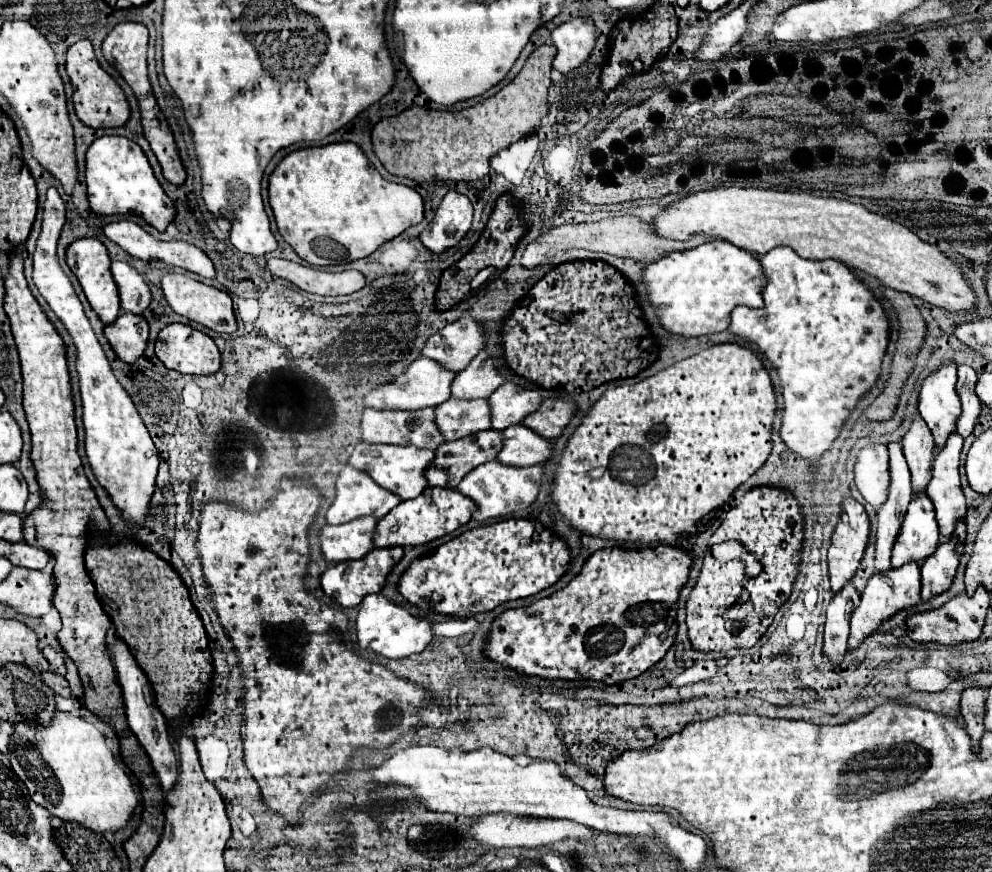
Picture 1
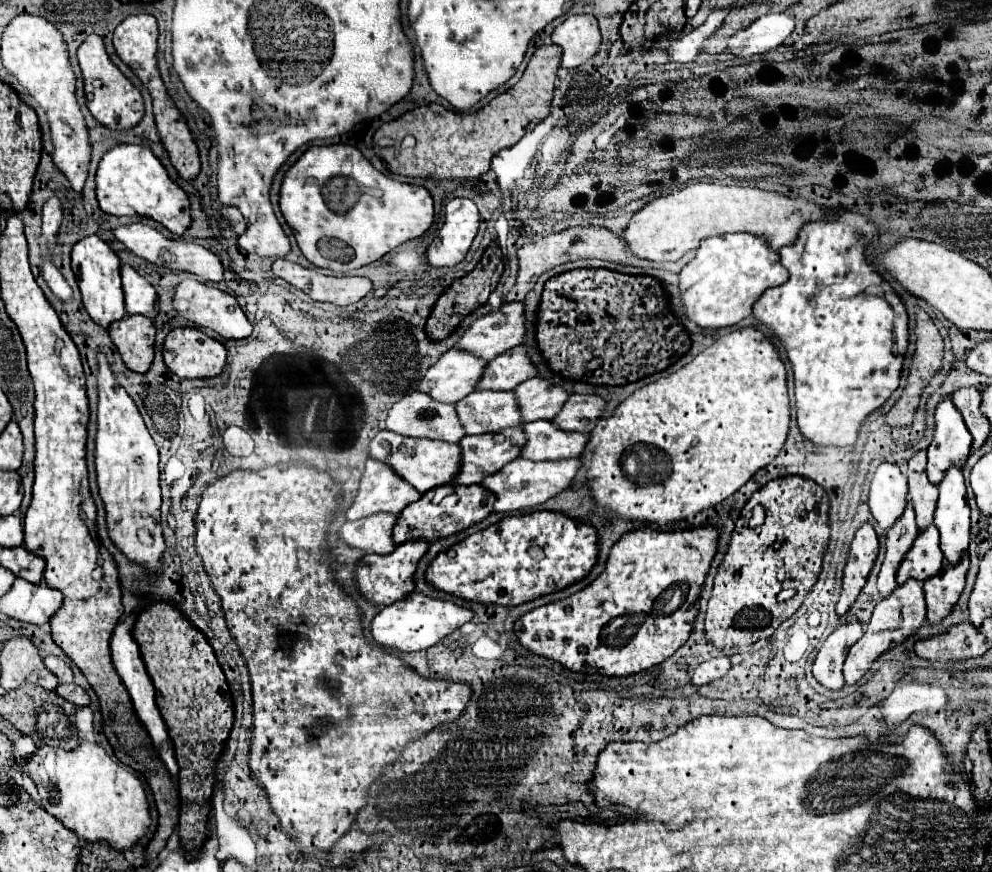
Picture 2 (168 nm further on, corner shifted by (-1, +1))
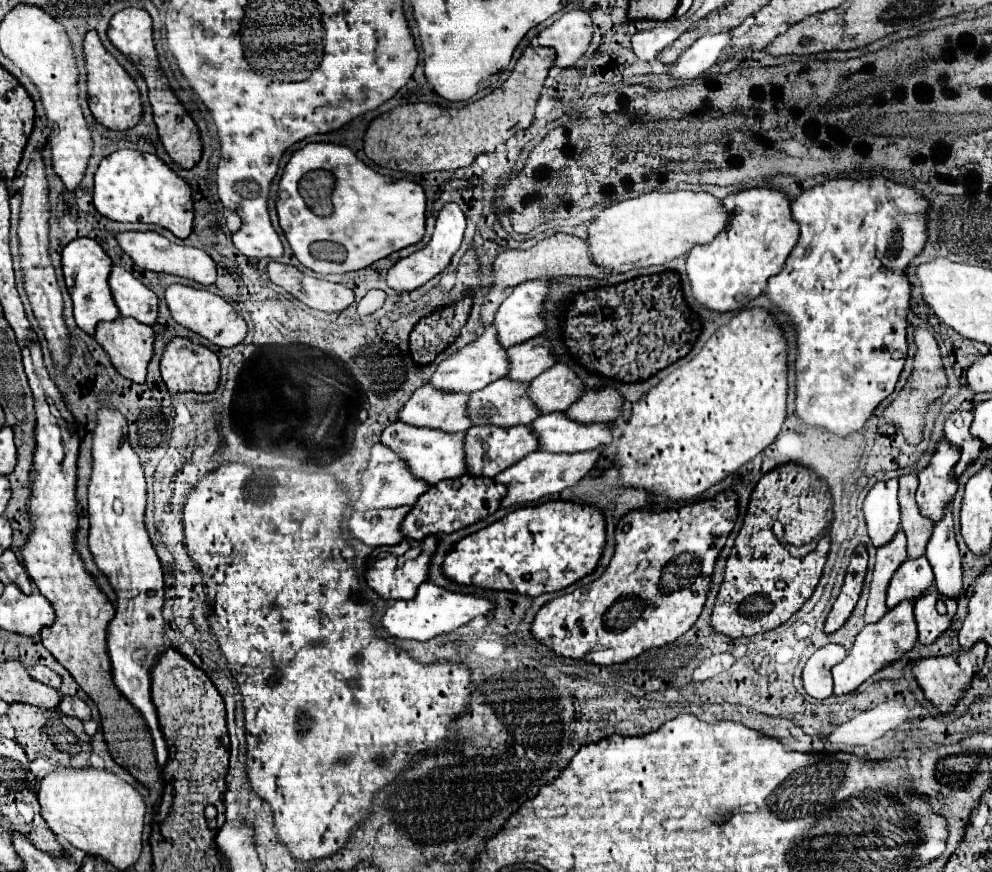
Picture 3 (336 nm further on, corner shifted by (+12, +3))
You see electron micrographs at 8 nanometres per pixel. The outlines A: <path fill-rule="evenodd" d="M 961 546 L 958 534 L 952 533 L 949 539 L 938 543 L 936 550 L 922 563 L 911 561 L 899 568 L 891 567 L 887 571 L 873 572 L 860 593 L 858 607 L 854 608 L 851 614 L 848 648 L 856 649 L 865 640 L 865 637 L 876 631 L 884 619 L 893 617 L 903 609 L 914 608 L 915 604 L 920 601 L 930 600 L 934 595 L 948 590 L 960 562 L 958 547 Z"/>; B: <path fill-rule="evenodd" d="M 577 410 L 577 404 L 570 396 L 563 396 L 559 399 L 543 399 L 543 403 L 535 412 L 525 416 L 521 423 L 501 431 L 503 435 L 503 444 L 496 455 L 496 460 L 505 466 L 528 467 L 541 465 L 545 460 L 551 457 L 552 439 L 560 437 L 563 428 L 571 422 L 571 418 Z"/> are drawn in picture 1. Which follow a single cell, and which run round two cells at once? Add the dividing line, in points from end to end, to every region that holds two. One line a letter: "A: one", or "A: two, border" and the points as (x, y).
A: two, border (919, 563), (920, 582), (921, 600)
B: two, border (520, 423), (536, 432), (551, 440)

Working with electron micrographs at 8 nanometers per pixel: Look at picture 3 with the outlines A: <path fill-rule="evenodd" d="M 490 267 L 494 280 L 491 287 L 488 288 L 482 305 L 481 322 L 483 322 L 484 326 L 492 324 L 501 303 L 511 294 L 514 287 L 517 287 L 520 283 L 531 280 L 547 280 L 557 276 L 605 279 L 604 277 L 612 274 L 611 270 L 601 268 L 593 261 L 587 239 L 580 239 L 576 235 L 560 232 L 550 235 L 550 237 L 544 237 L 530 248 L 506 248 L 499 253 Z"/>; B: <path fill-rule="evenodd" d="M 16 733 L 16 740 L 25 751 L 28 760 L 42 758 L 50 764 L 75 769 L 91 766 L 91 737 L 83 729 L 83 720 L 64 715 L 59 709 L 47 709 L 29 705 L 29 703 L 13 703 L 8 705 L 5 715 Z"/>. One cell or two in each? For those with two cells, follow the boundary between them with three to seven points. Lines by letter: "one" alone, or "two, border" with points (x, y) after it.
A: one
B: one

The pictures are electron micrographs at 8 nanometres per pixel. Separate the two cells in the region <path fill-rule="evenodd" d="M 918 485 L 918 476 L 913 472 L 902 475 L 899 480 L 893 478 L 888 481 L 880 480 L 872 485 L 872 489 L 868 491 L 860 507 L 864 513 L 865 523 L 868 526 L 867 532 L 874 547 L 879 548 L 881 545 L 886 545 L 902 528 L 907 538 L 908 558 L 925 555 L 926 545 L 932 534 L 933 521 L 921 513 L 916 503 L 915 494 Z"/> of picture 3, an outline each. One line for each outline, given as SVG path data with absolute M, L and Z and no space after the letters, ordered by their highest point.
M906 473L899 478L898 500L901 528L907 538L908 558L925 555L926 545L933 528L932 519L924 516L916 503L915 494L918 485L916 473Z
M898 479L880 480L872 485L872 489L861 502L867 532L876 548L886 545L901 529L898 490Z

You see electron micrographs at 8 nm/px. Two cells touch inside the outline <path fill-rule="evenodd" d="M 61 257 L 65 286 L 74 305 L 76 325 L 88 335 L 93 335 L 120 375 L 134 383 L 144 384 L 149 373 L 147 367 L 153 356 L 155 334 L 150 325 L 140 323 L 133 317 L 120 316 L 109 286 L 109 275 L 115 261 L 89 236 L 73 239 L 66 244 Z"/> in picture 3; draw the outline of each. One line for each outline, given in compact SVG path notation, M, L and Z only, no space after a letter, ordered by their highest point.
M89 236L73 239L66 244L61 257L65 286L74 305L76 325L88 335L93 335L98 323L116 320L120 316L109 286L109 275L115 261L111 260L101 245Z
M118 316L116 320L100 322L93 333L96 342L103 347L112 365L126 379L134 383L145 383L149 361L152 360L154 332L150 325L140 323L133 317Z

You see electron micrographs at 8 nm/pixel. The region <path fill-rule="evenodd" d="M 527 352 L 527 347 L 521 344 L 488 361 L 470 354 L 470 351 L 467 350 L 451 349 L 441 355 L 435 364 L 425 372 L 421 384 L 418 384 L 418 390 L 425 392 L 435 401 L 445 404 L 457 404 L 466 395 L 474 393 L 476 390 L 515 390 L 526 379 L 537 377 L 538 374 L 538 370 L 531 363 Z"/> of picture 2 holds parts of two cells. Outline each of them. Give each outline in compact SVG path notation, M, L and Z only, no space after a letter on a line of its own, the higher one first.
M521 344L489 361L477 390L511 391L526 379L537 377L538 370L527 352L527 347Z
M451 349L425 372L418 390L435 401L457 404L466 395L477 390L487 365L488 360L474 356L470 351Z

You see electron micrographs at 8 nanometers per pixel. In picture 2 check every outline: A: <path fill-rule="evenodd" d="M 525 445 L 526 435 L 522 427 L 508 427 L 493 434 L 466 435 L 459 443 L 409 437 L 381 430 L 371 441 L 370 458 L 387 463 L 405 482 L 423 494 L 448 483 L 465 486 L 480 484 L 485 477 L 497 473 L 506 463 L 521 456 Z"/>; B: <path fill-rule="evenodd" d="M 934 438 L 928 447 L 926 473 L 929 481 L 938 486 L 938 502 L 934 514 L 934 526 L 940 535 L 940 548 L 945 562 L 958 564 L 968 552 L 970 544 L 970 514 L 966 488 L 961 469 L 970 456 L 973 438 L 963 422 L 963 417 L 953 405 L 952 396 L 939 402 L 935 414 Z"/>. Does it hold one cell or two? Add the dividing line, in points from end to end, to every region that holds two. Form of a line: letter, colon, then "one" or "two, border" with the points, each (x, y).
A: two, border (459, 443), (461, 462), (459, 470), (453, 476), (453, 482)
B: two, border (960, 470), (956, 466), (952, 466), (938, 485)

